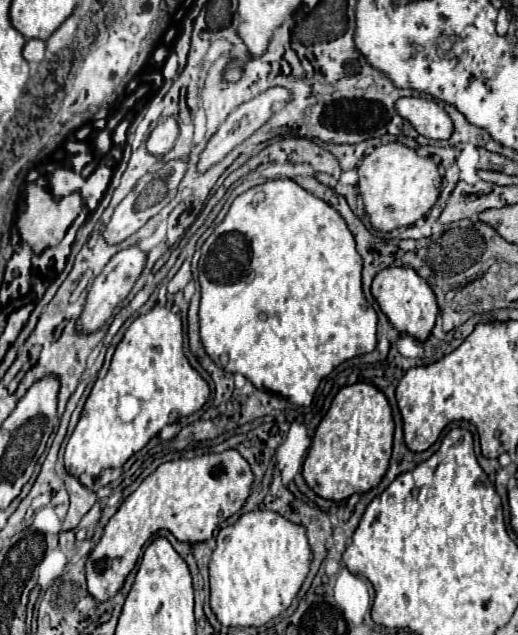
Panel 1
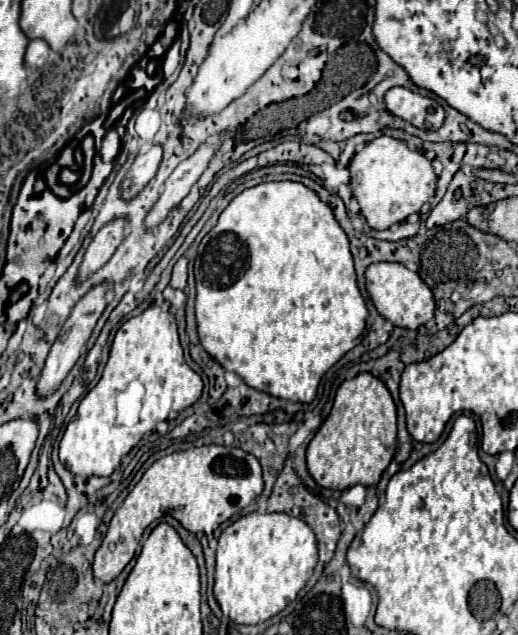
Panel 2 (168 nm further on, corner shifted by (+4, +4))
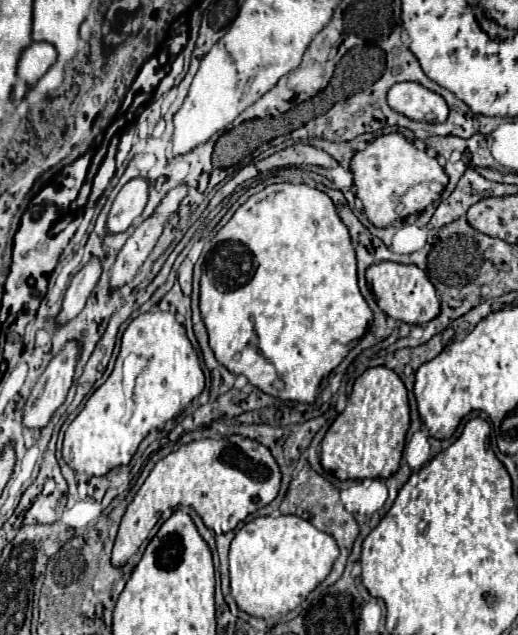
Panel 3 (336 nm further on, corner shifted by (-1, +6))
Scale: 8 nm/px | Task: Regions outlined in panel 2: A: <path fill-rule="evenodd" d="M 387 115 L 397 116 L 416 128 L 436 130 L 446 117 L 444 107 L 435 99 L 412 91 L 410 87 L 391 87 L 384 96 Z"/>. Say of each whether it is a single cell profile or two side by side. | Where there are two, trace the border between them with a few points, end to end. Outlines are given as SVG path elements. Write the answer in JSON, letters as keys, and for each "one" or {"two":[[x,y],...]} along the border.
{"A":"one"}

